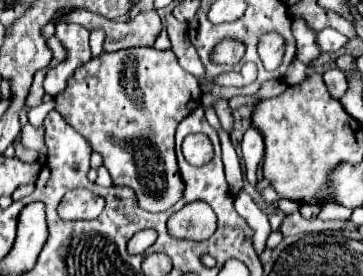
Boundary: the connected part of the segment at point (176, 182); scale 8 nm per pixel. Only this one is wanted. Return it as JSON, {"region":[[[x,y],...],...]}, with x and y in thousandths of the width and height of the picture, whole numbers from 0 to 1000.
{"region":[[[372,170],[317,192],[278,192],[223,236],[190,286],[185,322],[152,351],[152,395],[207,475],[218,475],[284,562],[311,670],[361,678],[383,721],[383,750],[416,772],[471,757],[504,714],[504,649],[493,641],[482,569],[482,467],[548,380],[554,322],[543,286],[515,264],[477,185],[433,185],[421,170]]]}

